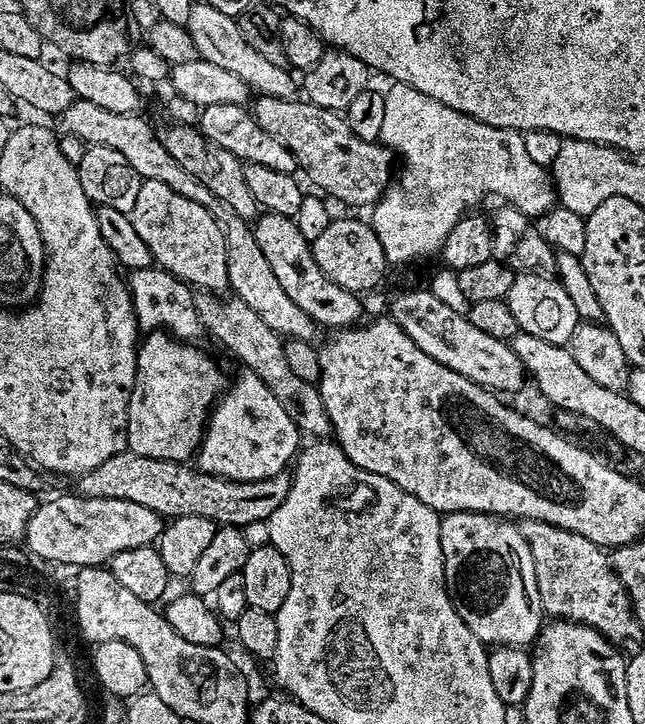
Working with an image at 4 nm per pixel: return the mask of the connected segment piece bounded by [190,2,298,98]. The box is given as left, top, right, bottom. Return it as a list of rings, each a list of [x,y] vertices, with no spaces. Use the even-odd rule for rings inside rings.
[[[200,2],[193,3],[192,18],[190,21],[191,31],[195,33],[203,43],[205,40],[205,42],[217,52],[218,55],[216,56],[219,57],[219,64],[233,71],[234,74],[242,78],[255,93],[261,96],[291,97],[293,93],[295,93],[292,91],[294,91],[295,88],[297,91],[298,88],[297,81],[296,84],[292,81],[291,74],[293,75],[293,73],[289,71],[287,67],[284,67],[285,69],[279,68],[266,53],[259,52],[259,50],[264,50],[261,50],[253,43],[247,31],[244,33],[243,30],[240,29],[240,22],[237,17],[224,14],[222,10],[215,9],[214,6],[207,2],[201,2],[201,4]]]

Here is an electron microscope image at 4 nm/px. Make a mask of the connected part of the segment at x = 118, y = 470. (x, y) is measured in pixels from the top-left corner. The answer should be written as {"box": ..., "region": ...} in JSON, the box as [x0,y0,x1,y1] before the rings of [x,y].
{"box":[75,450,292,529],"region":[[[125,450],[114,454],[114,458],[106,458],[102,466],[94,466],[94,470],[82,473],[75,484],[79,495],[138,502],[138,506],[154,510],[161,518],[198,514],[202,518],[210,518],[217,526],[232,524],[243,529],[250,522],[271,518],[274,510],[286,502],[292,477],[283,471],[261,480],[233,480],[215,472],[201,472],[199,467],[188,462],[146,458]]]}

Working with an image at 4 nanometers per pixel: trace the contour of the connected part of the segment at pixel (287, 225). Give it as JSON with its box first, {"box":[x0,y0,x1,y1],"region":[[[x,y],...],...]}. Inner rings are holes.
{"box":[252,212,361,330],"region":[[[264,212],[257,215],[252,233],[254,238],[258,238],[258,246],[262,249],[266,263],[274,269],[274,275],[282,285],[282,290],[286,290],[286,295],[301,310],[306,310],[306,314],[310,314],[315,324],[323,327],[325,324],[326,327],[332,328],[331,330],[339,330],[355,325],[361,319],[361,297],[338,286],[338,282],[330,282],[330,278],[322,274],[322,266],[314,262],[311,243],[302,236],[293,217]]]}

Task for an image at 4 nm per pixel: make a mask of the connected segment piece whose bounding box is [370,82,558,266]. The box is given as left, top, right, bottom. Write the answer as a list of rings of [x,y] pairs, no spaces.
[[[399,82],[389,83],[388,90],[383,93],[386,111],[380,140],[404,159],[404,169],[399,169],[397,186],[376,201],[371,209],[370,223],[382,242],[389,265],[404,264],[407,260],[416,260],[419,256],[439,253],[444,244],[446,234],[460,221],[483,196],[501,196],[503,203],[522,210],[529,218],[543,217],[544,213],[557,207],[556,185],[552,182],[549,169],[538,166],[528,155],[523,135],[514,128],[490,126],[472,116],[462,114],[442,102],[438,98],[430,98],[430,94],[422,94],[422,90],[414,90],[414,86]]]

